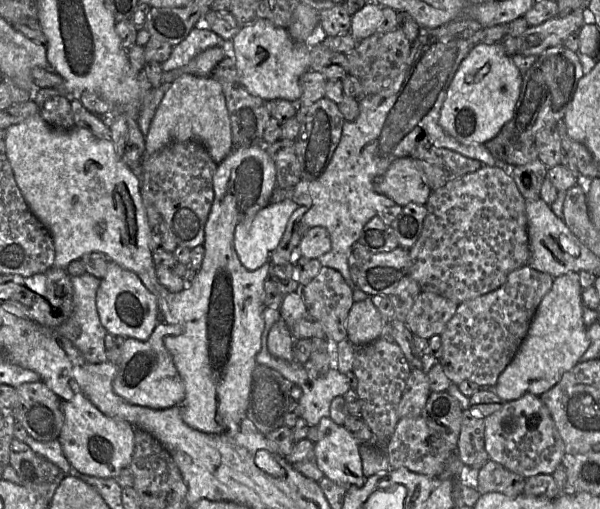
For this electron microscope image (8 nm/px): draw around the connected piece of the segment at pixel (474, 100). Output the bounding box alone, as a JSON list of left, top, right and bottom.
[439,43,523,144]

